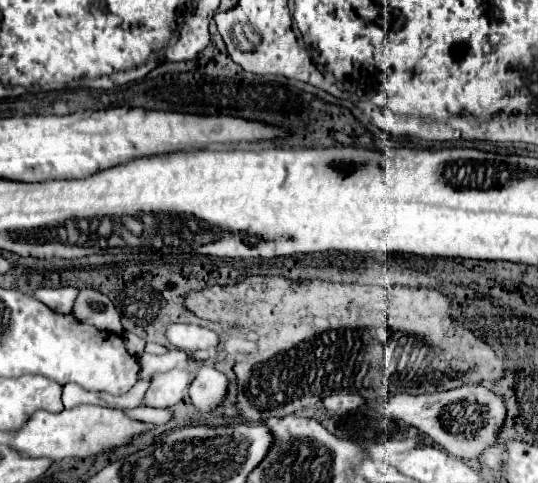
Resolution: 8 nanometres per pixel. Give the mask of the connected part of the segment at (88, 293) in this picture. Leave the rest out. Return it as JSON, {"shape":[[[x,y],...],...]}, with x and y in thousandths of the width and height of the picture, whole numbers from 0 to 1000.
{"shape":[[[152,596],[134,634],[134,654],[145,667],[167,671],[193,687],[212,687],[212,692],[230,687],[216,634],[208,629],[208,621],[201,613],[193,613],[182,600]]]}

